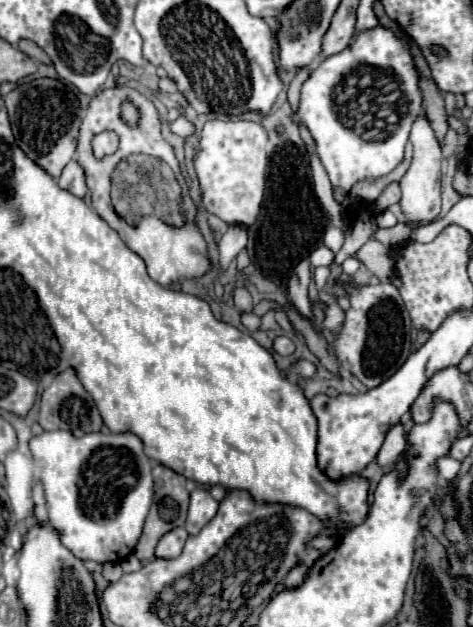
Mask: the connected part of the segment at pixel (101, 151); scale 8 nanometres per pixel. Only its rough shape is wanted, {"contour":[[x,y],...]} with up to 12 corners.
{"contour":[[116,132],[92,138],[92,152],[100,160],[118,150]]}

